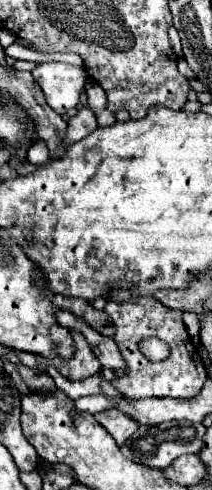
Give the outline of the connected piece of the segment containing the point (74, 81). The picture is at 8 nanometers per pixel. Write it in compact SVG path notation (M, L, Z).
M39 63L31 73L37 85L43 89L49 107L59 115L65 115L77 107L79 95L87 81L83 67L69 63Z

